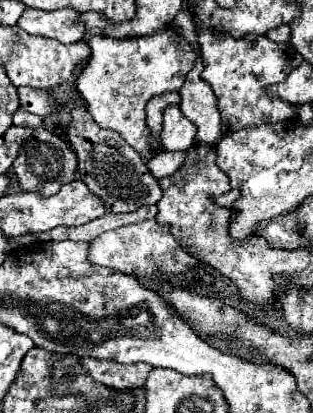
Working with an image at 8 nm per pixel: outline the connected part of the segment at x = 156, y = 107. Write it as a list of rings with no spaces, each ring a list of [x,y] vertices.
[[[169,92],[169,94],[163,94],[163,96],[155,96],[149,100],[147,104],[147,118],[145,118],[145,124],[149,128],[149,134],[151,138],[159,138],[161,134],[161,122],[163,122],[163,106],[169,106],[169,104],[179,104],[181,96],[179,92]]]

